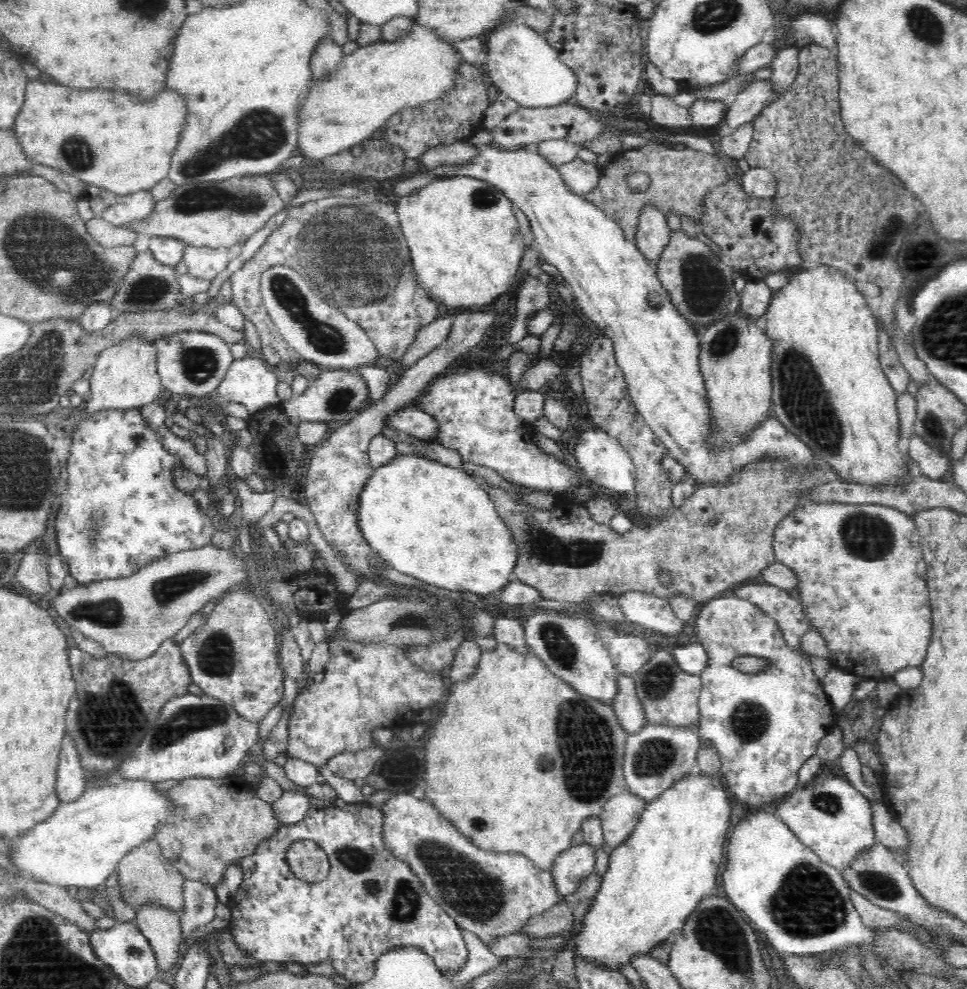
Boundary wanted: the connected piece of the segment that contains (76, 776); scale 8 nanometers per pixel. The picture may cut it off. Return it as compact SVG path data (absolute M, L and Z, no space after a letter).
M67 731L62 736L56 789L62 803L76 801L88 790L85 770L79 759L76 741Z

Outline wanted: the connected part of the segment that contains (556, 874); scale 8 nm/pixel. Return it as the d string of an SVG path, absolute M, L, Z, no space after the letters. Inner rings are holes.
M578 845L562 855L552 872L552 885L558 902L564 903L566 896L572 896L586 876L595 869L595 851L588 845Z

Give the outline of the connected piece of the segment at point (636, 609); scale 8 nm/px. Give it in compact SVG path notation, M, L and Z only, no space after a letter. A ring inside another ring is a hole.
M628 592L618 597L618 606L629 622L658 630L666 636L678 636L686 628L686 622L676 616L670 603L664 598Z

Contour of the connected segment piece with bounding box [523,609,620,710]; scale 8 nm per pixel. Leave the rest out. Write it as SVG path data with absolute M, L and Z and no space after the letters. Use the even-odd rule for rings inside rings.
M538 611L523 625L531 652L544 663L544 667L562 683L572 687L582 697L588 697L606 707L615 705L619 687L619 672L608 651L588 622L576 617L564 617L556 611Z

